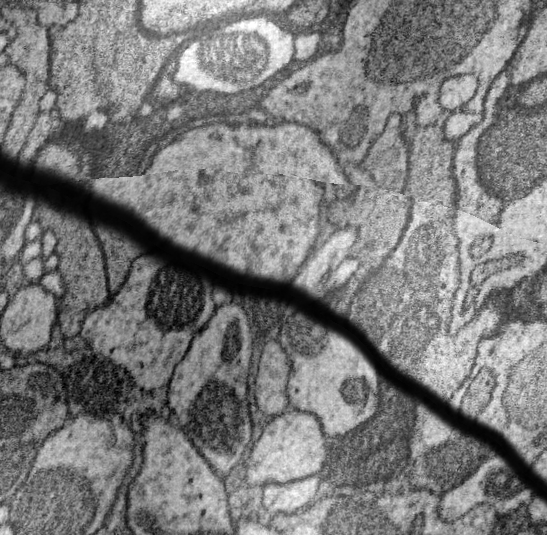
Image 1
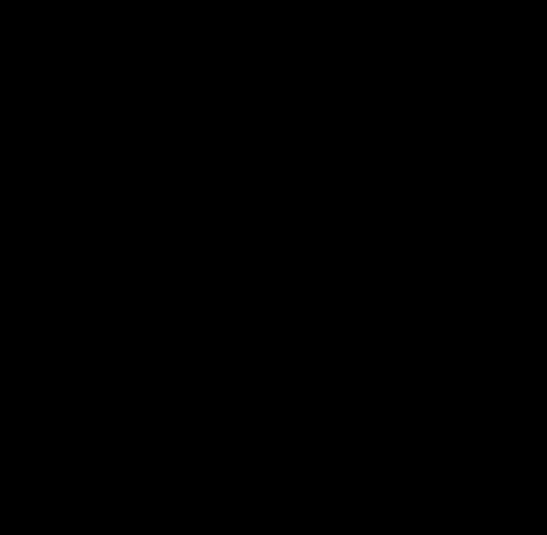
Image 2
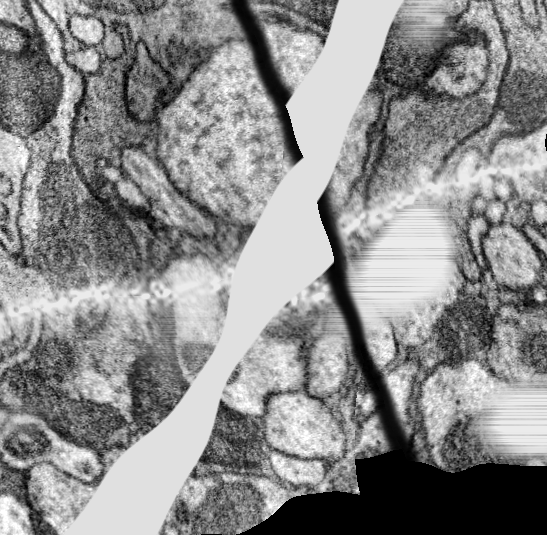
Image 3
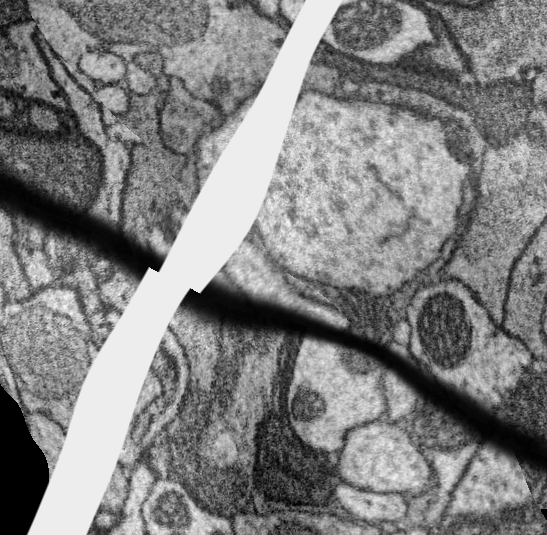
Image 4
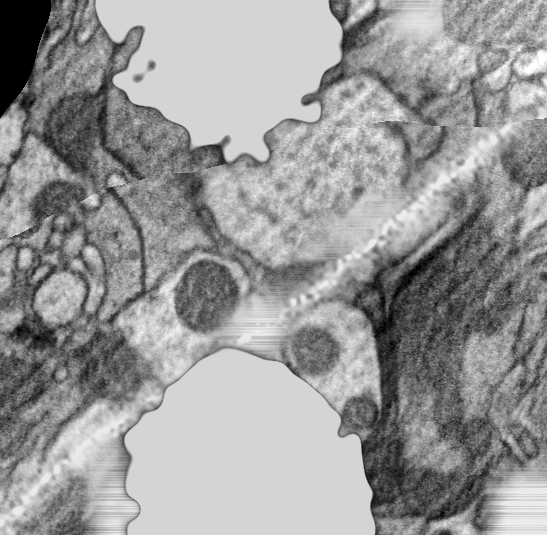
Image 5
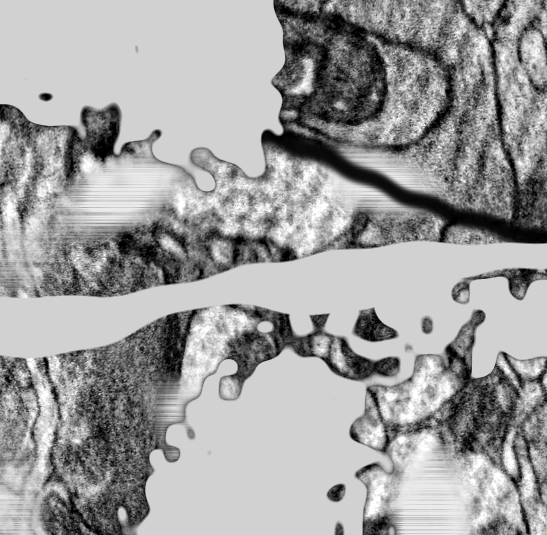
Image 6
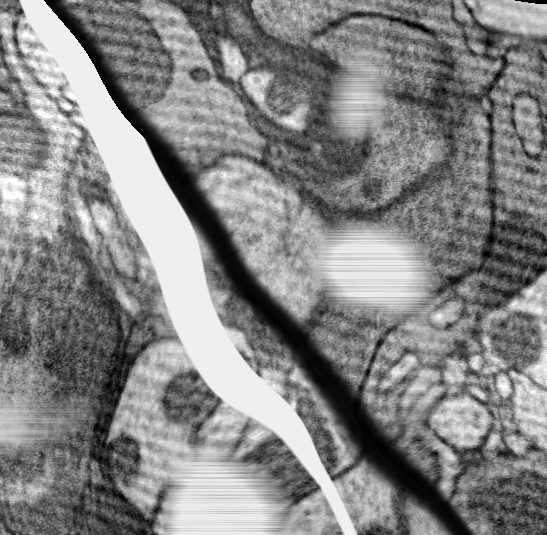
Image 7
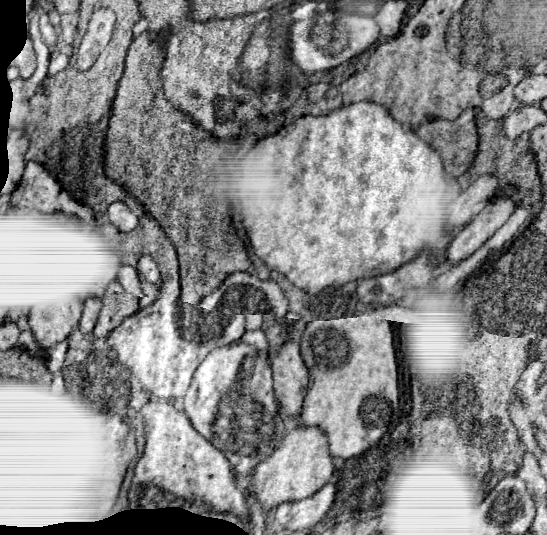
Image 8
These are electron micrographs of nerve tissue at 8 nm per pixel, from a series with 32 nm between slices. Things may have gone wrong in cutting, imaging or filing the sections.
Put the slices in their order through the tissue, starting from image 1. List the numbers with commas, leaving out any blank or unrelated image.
1, 3, 4, 5, 8, 7, 6

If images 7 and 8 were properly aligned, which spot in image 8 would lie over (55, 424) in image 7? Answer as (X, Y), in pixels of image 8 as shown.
(452, 394)

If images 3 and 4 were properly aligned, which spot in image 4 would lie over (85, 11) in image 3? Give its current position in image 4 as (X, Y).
(101, 46)

